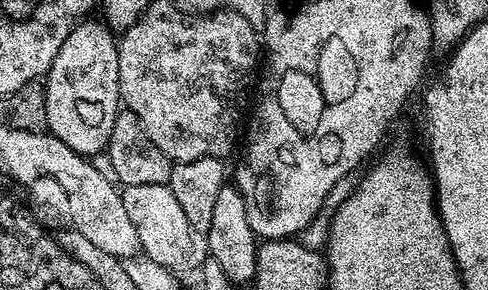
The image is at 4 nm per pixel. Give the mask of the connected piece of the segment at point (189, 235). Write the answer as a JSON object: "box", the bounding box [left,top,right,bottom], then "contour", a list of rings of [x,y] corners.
{"box":[120,184,209,273],"contour":[[[167,184],[132,185],[123,188],[120,194],[145,258],[175,273],[195,272],[201,268],[204,260],[209,258],[206,234],[192,229],[180,201],[176,200]]]}

